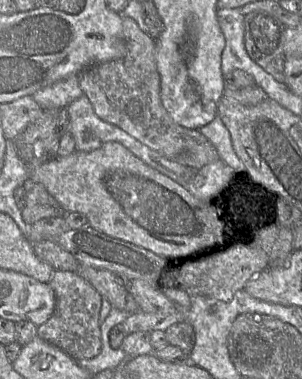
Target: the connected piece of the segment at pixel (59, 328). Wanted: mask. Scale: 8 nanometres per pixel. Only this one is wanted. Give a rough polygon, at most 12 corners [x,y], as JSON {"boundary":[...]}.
{"boundary":[[54,272],[37,336],[75,360],[102,348],[102,296],[77,272]]}

